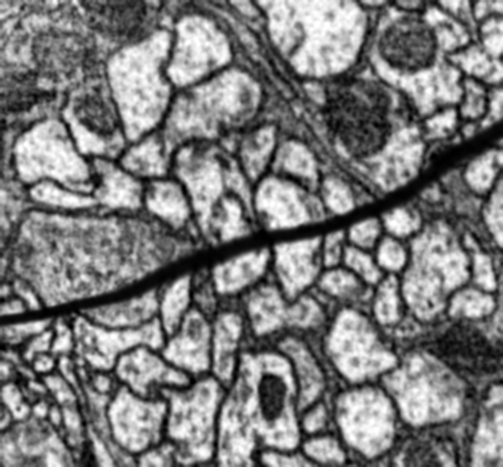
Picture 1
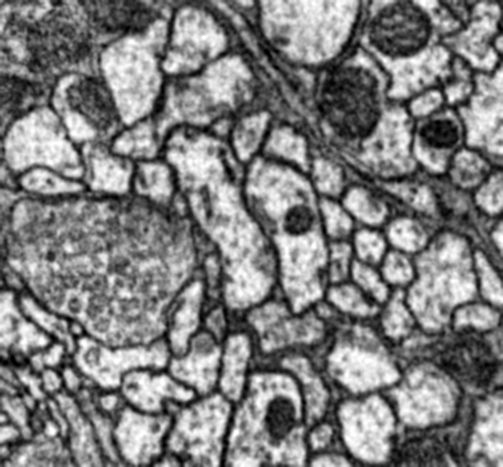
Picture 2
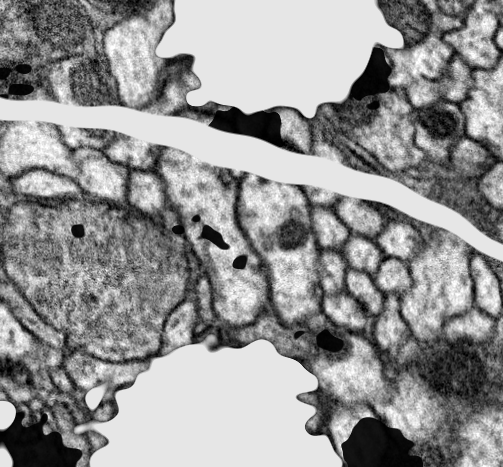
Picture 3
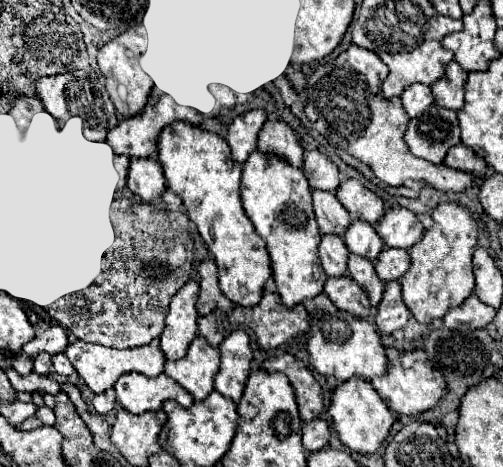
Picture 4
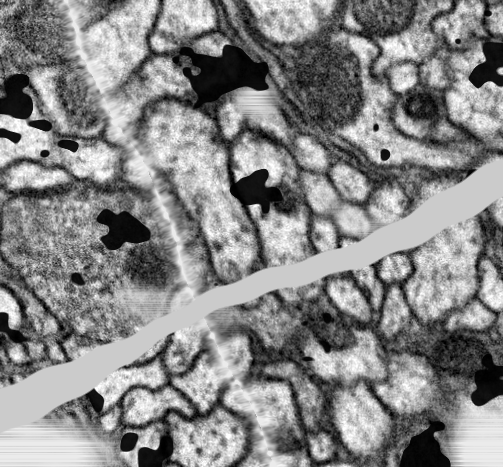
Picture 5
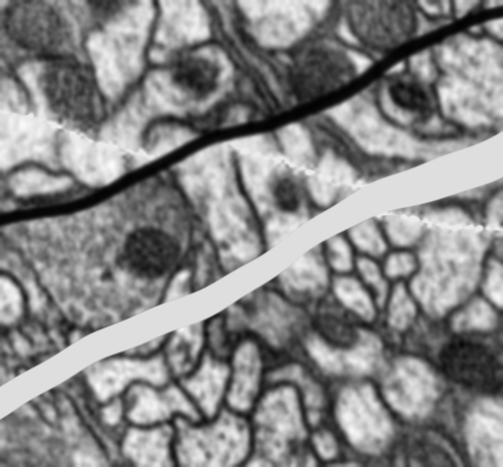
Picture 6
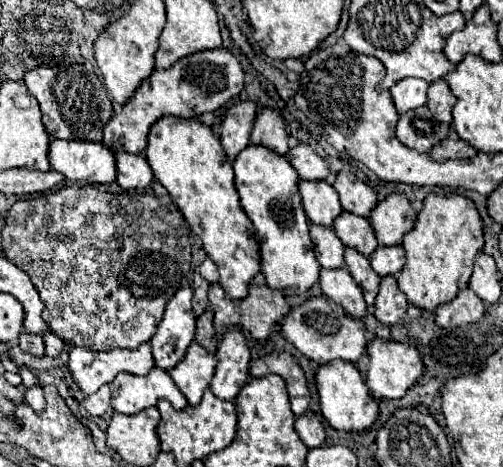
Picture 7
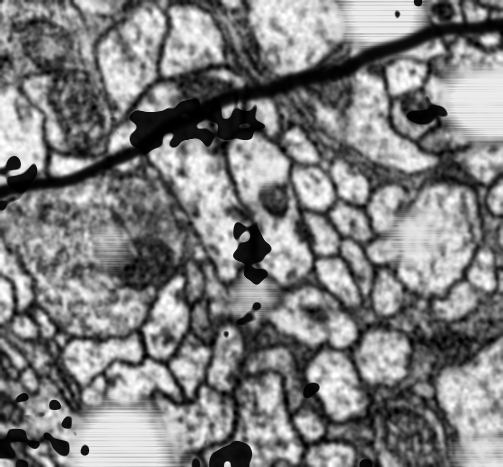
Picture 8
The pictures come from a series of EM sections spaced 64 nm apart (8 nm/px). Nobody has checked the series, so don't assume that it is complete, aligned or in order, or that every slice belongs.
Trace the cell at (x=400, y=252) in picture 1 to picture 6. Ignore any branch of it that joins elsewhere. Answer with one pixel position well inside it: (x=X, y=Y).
(x=398, y=265)

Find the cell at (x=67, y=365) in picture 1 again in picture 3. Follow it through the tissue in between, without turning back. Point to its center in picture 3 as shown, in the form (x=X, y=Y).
(x=63, y=383)

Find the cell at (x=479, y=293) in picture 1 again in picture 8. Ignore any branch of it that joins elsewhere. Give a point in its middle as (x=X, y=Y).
(x=462, y=301)

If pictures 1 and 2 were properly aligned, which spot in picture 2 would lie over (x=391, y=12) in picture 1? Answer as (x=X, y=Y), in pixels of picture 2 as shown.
(x=385, y=0)

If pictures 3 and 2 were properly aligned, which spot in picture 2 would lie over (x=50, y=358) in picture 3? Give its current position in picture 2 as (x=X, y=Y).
(x=53, y=347)

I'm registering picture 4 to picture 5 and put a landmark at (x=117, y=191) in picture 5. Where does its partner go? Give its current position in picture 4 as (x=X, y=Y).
(x=120, y=197)

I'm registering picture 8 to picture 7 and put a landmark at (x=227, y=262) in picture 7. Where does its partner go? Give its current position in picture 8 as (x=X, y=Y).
(x=223, y=250)

